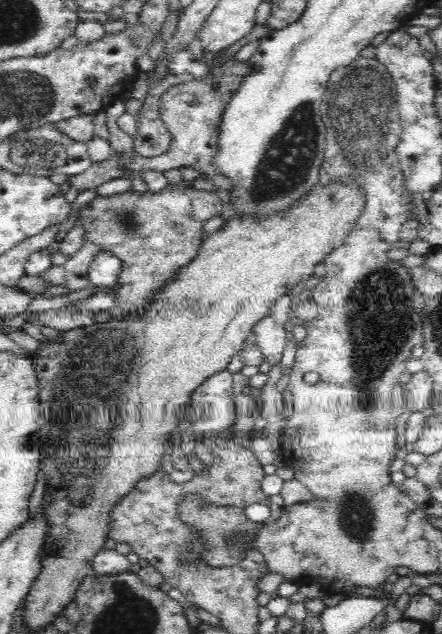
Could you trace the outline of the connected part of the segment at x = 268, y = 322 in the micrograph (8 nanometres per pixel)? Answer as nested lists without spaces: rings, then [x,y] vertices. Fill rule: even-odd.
[[[269,315],[262,318],[252,328],[256,337],[256,344],[263,353],[264,362],[278,365],[281,362],[281,356],[290,337],[288,327],[281,327],[275,319]]]

